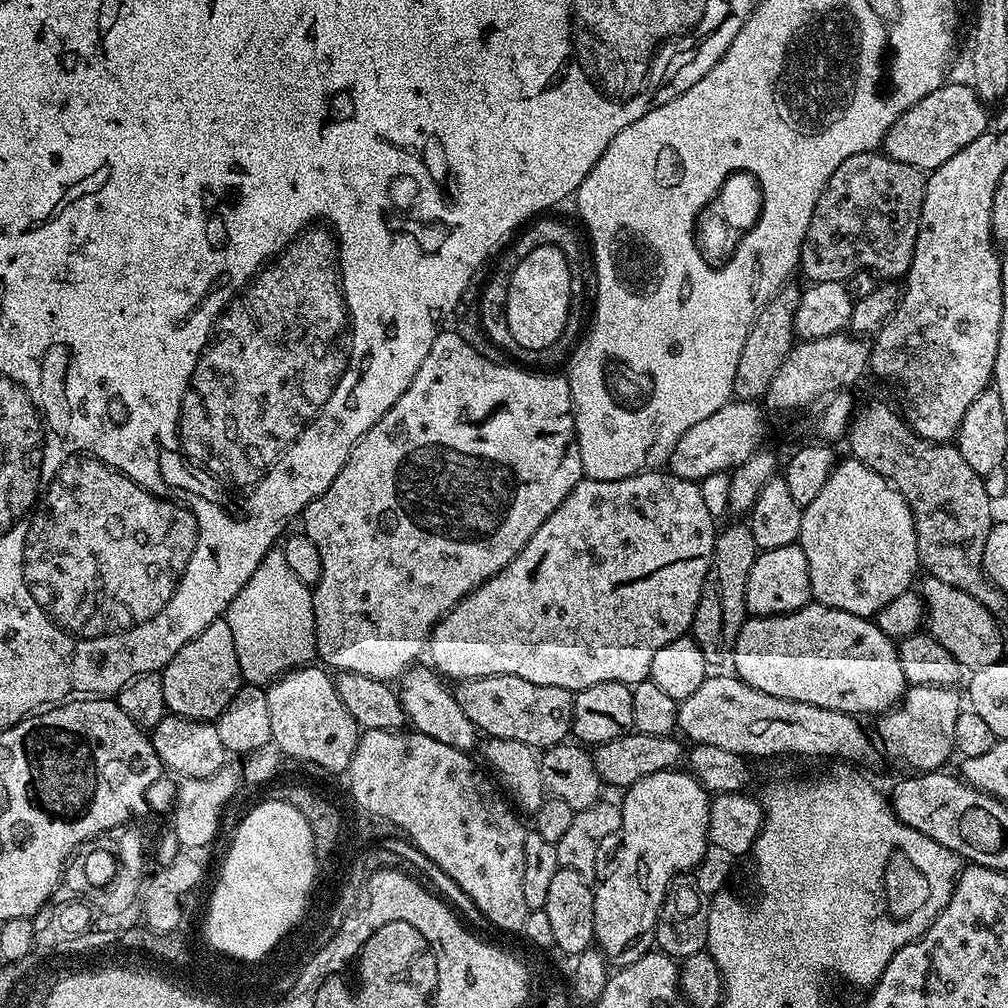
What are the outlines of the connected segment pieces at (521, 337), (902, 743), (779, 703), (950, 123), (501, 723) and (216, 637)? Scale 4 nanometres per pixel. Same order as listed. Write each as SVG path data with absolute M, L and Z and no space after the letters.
M550 245L538 246L519 262L507 277L506 323L514 342L526 350L543 350L558 342L569 318L571 274L562 250Z
M918 685L905 691L904 699L892 709L883 713L876 724L875 735L879 747L892 760L905 764L908 770L935 772L954 756L956 742L954 730L962 711L962 696L955 687L939 688L934 685Z
M709 674L690 694L690 698L679 701L679 731L685 732L692 739L693 745L719 746L721 750L730 750L745 758L751 756L841 756L841 761L856 764L872 764L878 756L878 744L875 739L859 724L857 717L850 712L826 710L822 706L810 706L810 702L794 702L790 698L774 698L762 690L754 690L735 674L716 676Z
M945 83L899 116L884 135L882 150L895 161L912 165L923 172L932 171L987 132L990 114L988 116L986 110L985 103L969 83Z
M483 676L459 681L454 695L462 714L466 714L485 737L494 740L522 742L543 750L565 743L572 731L574 696L562 686L538 686L538 682L526 682L526 678L513 676Z
M227 619L210 622L210 626L206 626L198 638L186 642L186 646L182 646L182 650L170 658L159 677L164 707L171 715L187 720L219 720L222 710L230 706L230 698L234 698L242 683L238 650L234 650L234 634L230 634Z

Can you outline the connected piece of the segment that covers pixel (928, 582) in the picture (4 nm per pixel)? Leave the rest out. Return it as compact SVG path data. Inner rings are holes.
M925 575L923 579L919 581L918 592L923 597L926 628L931 636L950 650L964 670L1001 663L1005 659L1001 621L990 610L986 610L978 598L966 594L966 590L958 590L958 586L946 586L946 582L938 582L938 578L933 576Z

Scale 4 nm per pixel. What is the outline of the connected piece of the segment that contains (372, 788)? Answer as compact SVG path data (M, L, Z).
M370 729L361 731L348 769L352 772L351 784L360 803L390 817L393 829L401 825L408 828L412 836L419 840L420 847L417 850L426 854L431 862L437 863L465 892L471 906L473 904L494 927L504 932L519 933L530 911L522 890L526 825L519 820L521 817L513 811L509 801L505 797L504 801L496 793L497 785L492 785L468 756L471 755L463 748L438 742L438 738L430 738L415 730Z

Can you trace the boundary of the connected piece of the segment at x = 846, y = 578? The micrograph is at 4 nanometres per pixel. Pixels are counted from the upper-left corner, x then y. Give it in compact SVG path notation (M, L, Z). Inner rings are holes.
M851 458L841 459L814 502L803 505L798 543L806 554L806 566L810 566L812 600L850 614L875 617L894 598L909 591L917 579L916 572L921 571L914 518L904 495L874 470Z

